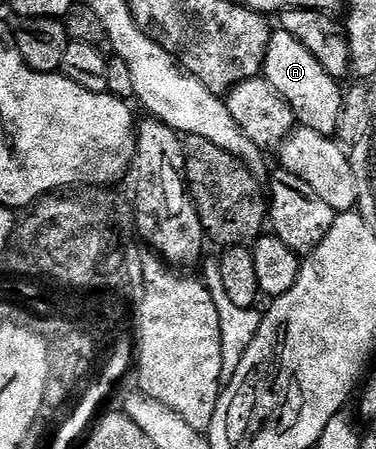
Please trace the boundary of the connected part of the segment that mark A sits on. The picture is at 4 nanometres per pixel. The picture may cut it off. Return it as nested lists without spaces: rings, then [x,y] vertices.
[[[274,31],[267,46],[263,75],[276,92],[293,107],[300,127],[315,130],[315,134],[336,137],[345,101],[343,88],[339,81],[327,74],[327,70],[323,70],[323,66],[319,66],[319,61],[315,54],[311,54],[311,50],[307,50],[300,42],[295,42],[291,34]]]

